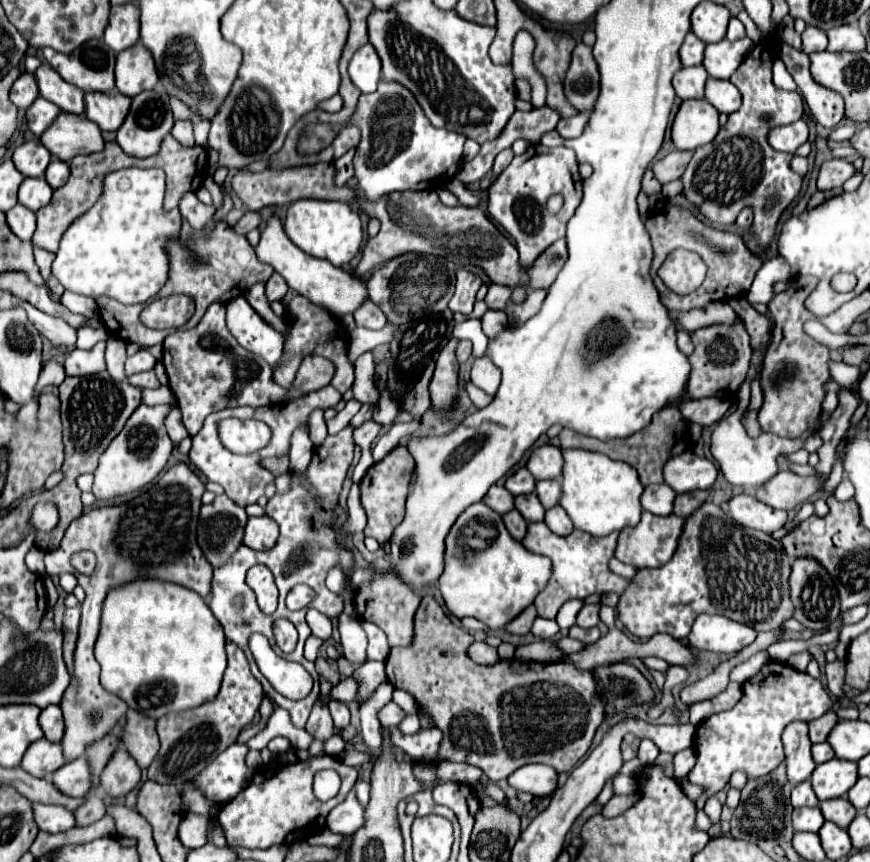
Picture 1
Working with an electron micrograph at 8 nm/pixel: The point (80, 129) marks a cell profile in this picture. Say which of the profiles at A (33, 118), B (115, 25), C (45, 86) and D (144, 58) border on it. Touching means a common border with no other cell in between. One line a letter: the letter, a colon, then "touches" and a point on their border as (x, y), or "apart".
A: touches (49, 124)
B: apart
C: touches (72, 112)
D: apart

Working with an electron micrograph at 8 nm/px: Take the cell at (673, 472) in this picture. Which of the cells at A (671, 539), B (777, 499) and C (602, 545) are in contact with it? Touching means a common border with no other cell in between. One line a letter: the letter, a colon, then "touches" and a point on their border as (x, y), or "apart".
A: apart
B: apart
C: apart

